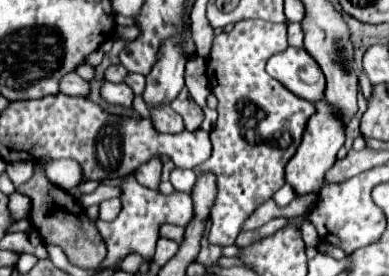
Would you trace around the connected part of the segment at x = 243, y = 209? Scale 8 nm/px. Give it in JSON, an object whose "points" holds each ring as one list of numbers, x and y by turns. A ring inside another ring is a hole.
{"points":[[261,19,239,21,231,31,219,33,213,39,207,77,213,95,219,99,219,119,211,131,213,155,205,165,193,169,195,173,211,171,217,177,217,197,209,215,211,229,207,235,213,245,235,245,243,223,285,185,283,169,295,155,305,125,315,113,313,103,299,99,265,71,269,57,287,47,287,25],[271,117,273,125,267,121],[249,123,257,125,251,129]]}

